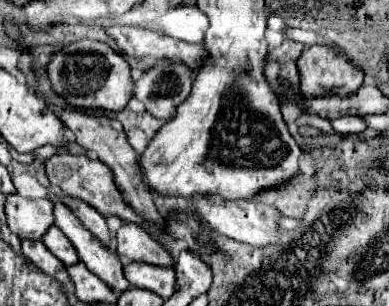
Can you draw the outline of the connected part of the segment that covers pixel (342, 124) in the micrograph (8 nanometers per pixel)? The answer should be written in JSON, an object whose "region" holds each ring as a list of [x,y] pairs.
{"region":[[[343,116],[331,122],[335,132],[343,132],[343,134],[355,134],[355,132],[363,132],[365,130],[365,122],[357,116]]]}

